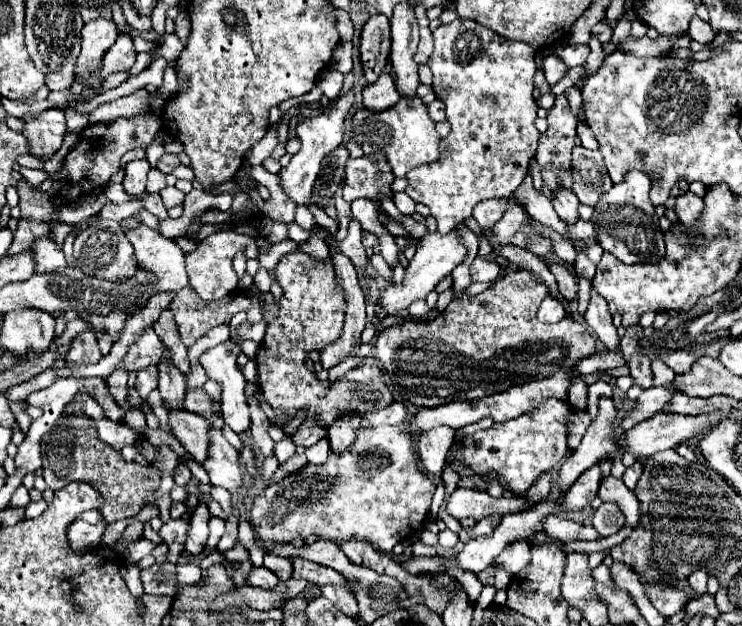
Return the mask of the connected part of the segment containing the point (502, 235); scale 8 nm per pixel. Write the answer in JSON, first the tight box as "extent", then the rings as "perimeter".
{"extent":[486,195,552,257],"perimeter":[[[510,195],[508,197],[508,207],[502,215],[502,219],[494,225],[492,233],[486,237],[490,239],[492,247],[496,245],[518,245],[524,247],[540,257],[552,253],[552,241],[544,235],[540,235],[540,231],[532,225],[532,217],[526,213],[526,209],[522,207],[522,203]]]}

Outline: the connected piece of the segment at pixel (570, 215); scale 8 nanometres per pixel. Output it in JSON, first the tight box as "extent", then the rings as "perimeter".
{"extent":[552,189,580,225],"perimeter":[[[566,189],[558,191],[556,197],[554,197],[554,201],[552,201],[552,205],[554,205],[556,213],[558,213],[568,225],[574,225],[574,223],[580,219],[580,215],[578,215],[578,205],[580,205],[580,201],[578,201],[578,197],[576,197],[572,191],[566,191]]]}

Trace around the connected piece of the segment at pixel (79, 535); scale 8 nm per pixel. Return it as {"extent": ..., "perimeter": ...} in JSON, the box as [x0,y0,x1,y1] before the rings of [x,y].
{"extent":[70,511,108,551],"perimeter":[[[84,511],[74,525],[70,525],[70,545],[76,551],[90,551],[102,541],[104,529],[108,527],[106,519],[98,511]]]}

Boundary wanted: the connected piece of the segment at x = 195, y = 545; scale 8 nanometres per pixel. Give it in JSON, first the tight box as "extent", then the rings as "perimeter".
{"extent":[184,505,210,555],"perimeter":[[[198,505],[198,509],[192,515],[192,525],[184,543],[184,549],[192,555],[198,555],[204,551],[206,547],[206,539],[208,539],[208,519],[210,519],[210,511],[206,505]]]}

